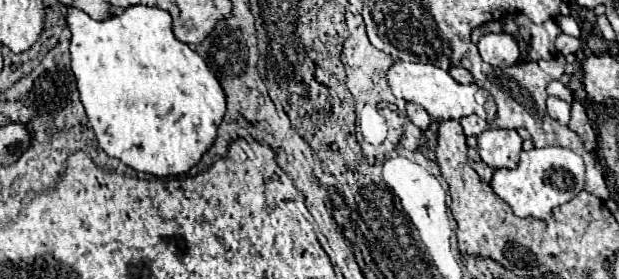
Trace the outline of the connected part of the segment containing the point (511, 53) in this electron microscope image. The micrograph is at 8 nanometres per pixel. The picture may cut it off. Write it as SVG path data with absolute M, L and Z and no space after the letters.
M487 33L477 45L481 59L493 67L509 67L519 59L519 45L507 33Z

